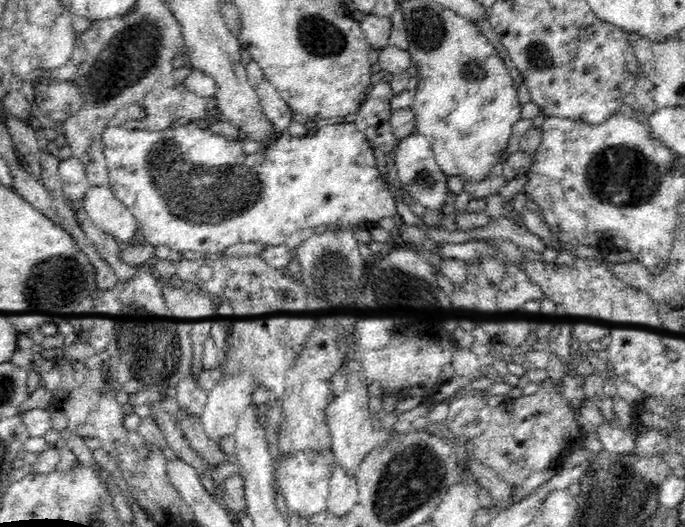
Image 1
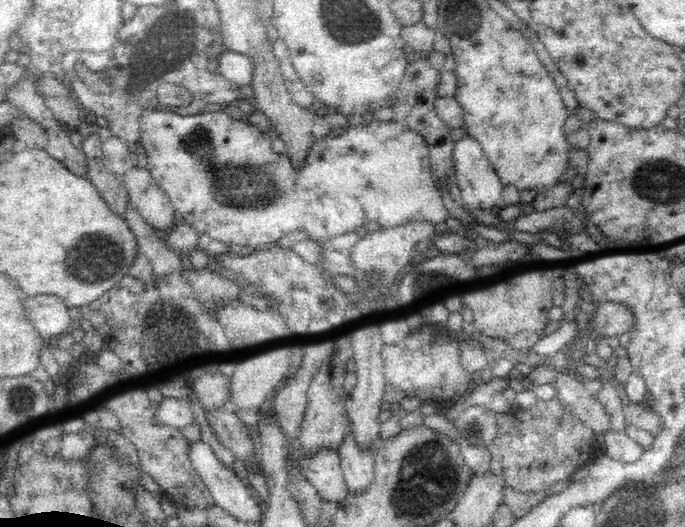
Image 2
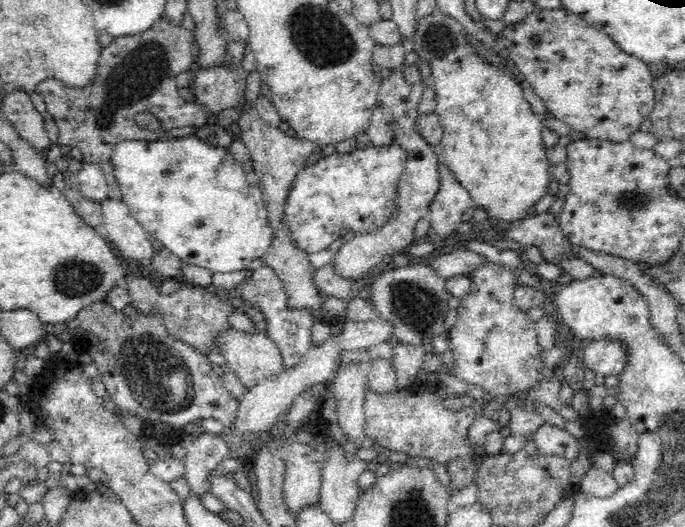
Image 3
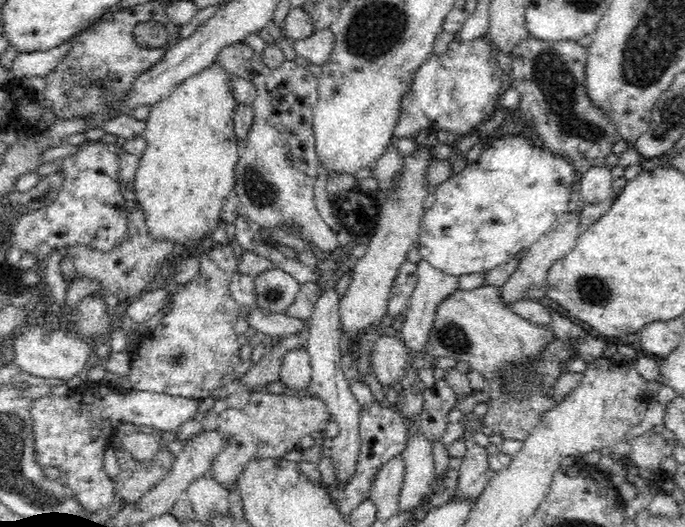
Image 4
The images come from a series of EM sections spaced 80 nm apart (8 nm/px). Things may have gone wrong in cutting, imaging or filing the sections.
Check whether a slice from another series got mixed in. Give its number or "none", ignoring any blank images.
none

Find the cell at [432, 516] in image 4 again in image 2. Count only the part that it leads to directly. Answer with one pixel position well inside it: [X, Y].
[227, 488]

